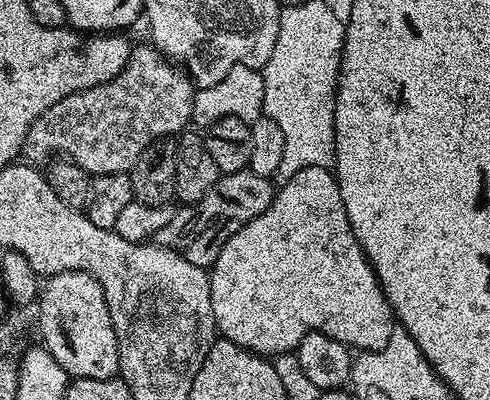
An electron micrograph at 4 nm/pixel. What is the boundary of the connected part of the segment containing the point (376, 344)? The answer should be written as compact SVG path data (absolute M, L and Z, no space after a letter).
M304 167L304 171L296 171L296 175L292 175L290 181L281 182L274 202L263 213L256 215L256 219L252 219L244 228L236 231L236 235L232 235L228 239L228 243L224 243L224 247L218 258L215 259L209 274L215 330L225 340L257 353L260 357L274 359L277 358L277 353L293 354L304 339L304 335L309 333L323 333L348 347L353 347L355 350L374 353L380 347L384 347L384 343L388 343L392 331L396 328L395 315L390 310L390 304L380 287L378 277L375 275L370 261L364 255L364 251L348 223L348 211L344 211L344 199L340 199L338 178L331 170L324 167Z

